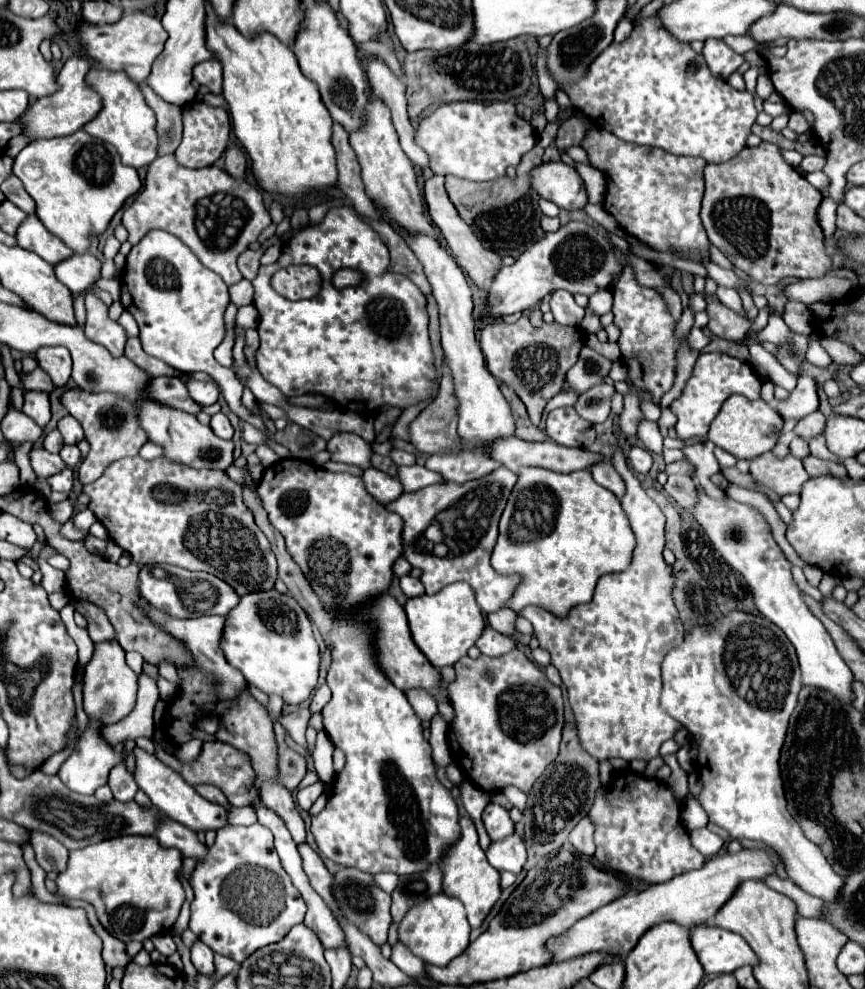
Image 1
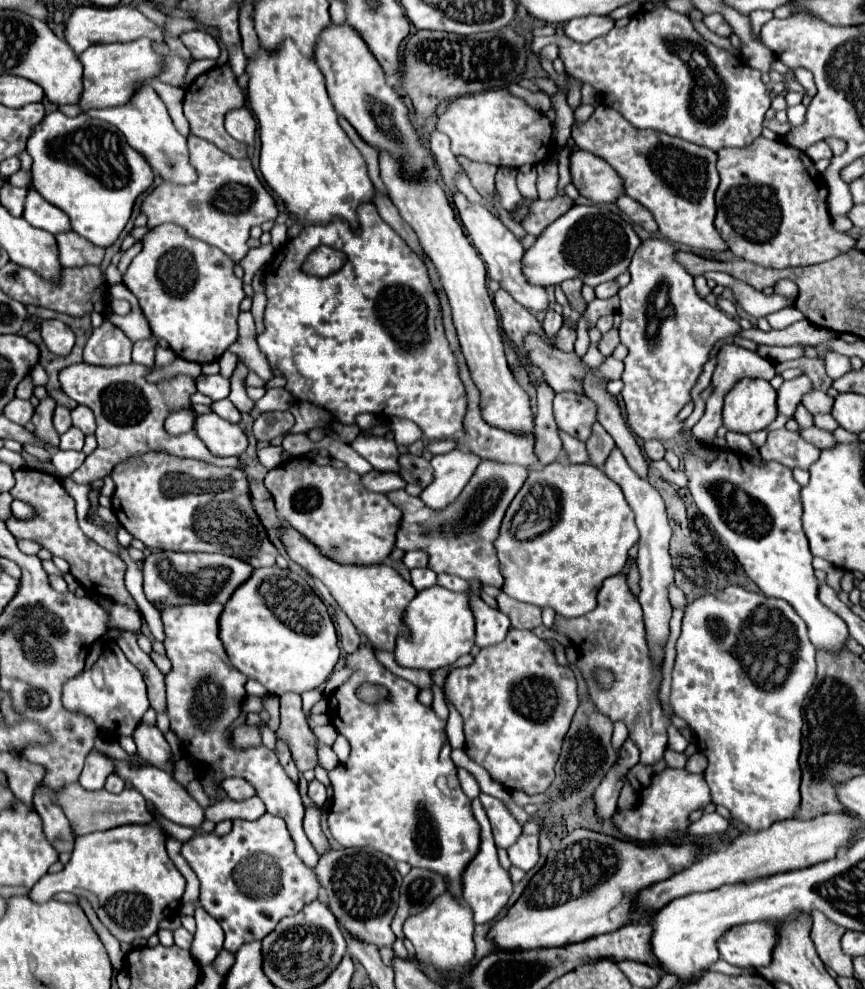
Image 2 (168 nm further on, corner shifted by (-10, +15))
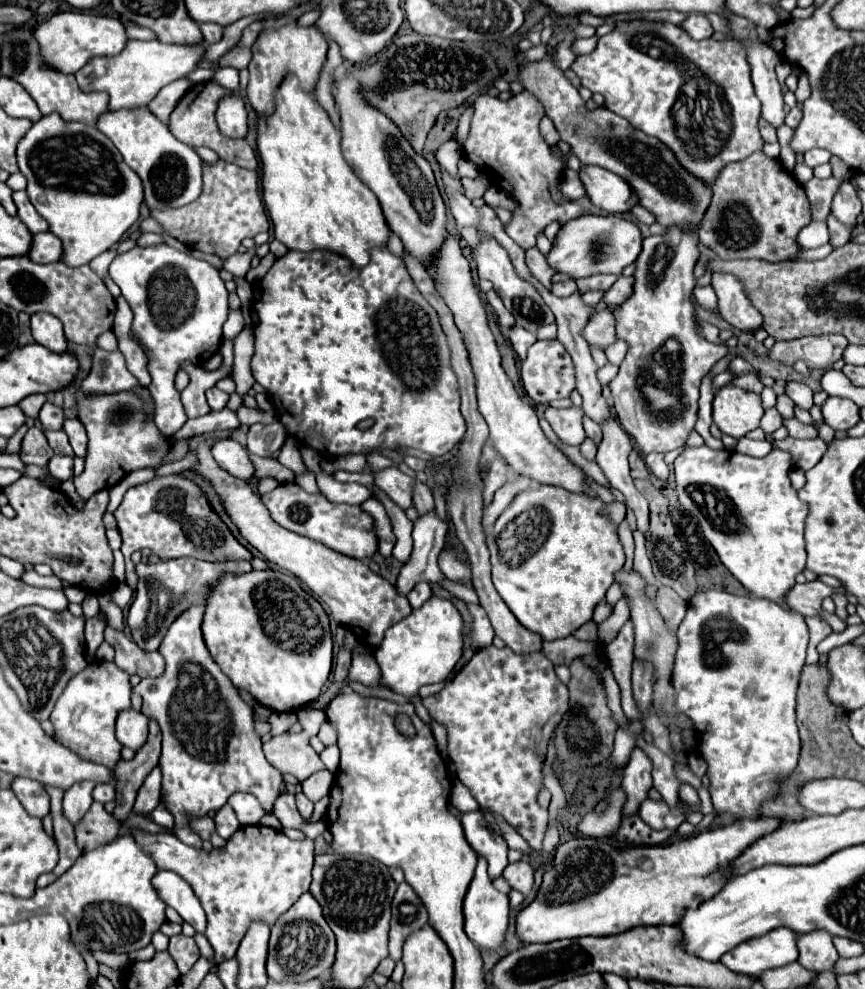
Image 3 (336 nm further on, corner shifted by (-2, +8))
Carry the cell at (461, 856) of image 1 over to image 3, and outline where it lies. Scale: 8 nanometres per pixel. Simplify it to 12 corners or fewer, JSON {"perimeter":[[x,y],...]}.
{"perimeter":[[478,857],[464,897],[464,931],[476,945],[502,945],[508,895]]}

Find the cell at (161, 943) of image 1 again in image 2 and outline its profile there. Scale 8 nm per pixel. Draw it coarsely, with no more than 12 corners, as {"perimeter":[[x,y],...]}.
{"perimeter":[[186,928],[174,932],[174,944],[190,950],[192,936]]}

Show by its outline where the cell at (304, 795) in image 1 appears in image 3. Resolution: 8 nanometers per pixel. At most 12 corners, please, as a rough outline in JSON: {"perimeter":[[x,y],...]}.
{"perimeter":[[296,793],[296,805],[304,817],[312,815],[314,803]]}

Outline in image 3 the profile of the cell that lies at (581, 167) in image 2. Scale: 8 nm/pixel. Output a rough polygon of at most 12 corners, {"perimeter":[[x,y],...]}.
{"perimeter":[[596,165],[578,177],[592,205],[626,213],[638,203],[622,177]]}

